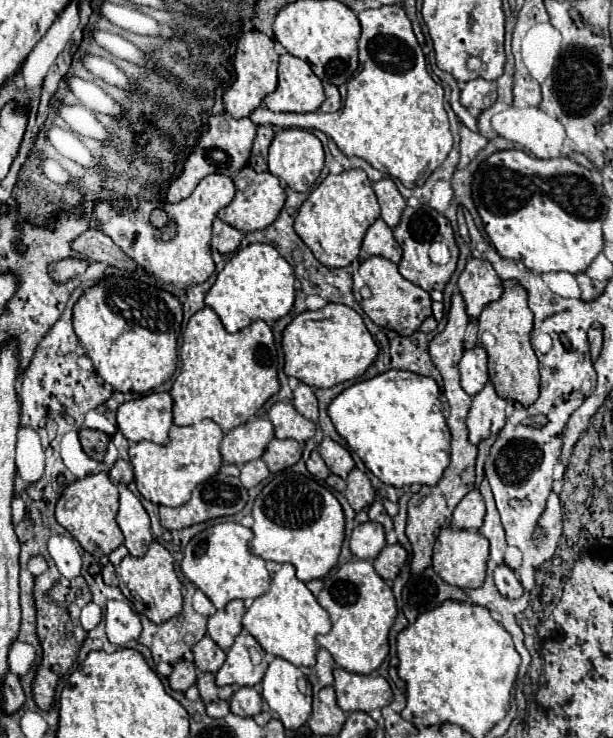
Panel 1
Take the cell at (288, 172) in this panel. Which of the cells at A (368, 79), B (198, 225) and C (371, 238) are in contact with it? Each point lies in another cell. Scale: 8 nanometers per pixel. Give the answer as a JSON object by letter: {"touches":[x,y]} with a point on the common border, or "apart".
{"A":{"touches":[295,127]},"B":"apart","C":"apart"}

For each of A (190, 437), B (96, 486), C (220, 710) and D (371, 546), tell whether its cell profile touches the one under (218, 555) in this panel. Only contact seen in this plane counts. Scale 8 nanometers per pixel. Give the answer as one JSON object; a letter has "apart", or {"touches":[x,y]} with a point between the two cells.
{"A":"apart","B":"apart","C":"apart","D":"apart"}

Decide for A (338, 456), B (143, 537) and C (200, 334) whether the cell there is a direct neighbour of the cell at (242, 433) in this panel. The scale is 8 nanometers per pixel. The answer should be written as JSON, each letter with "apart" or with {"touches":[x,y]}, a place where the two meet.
{"A":"apart","B":"apart","C":{"touches":[240,424]}}

